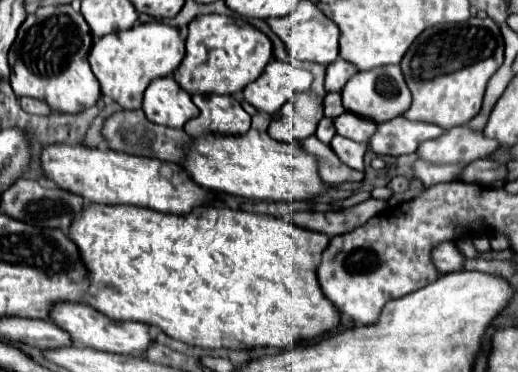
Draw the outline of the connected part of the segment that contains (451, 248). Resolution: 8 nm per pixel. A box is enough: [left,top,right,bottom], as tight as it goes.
[431,242,463,274]

